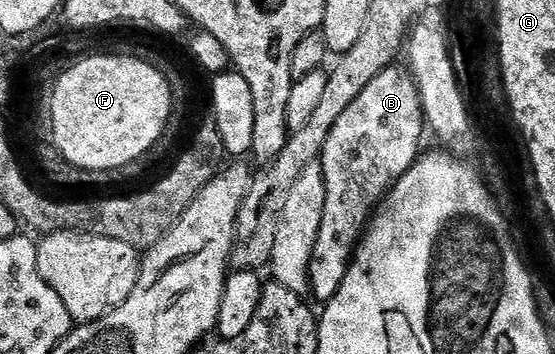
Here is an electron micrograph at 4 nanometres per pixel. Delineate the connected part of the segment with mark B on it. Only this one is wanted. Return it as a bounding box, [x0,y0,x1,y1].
[319,65,425,222]

